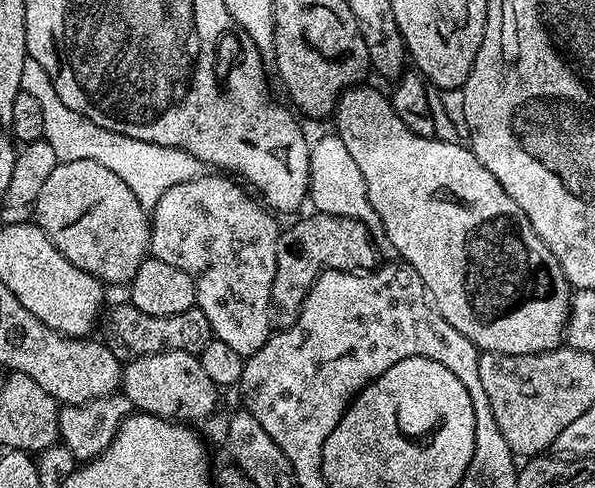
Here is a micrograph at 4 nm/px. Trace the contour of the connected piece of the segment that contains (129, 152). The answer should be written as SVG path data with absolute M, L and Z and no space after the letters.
M28 60L22 68L21 76L22 92L33 95L37 103L41 103L41 115L45 119L45 131L43 140L53 147L60 161L72 161L73 159L93 159L93 163L101 163L109 167L113 175L119 176L137 195L137 203L148 211L155 208L157 199L169 191L177 183L194 181L201 173L201 162L193 155L189 155L180 149L161 147L157 143L145 143L137 139L129 139L117 131L109 131L105 127L97 127L97 123L90 121L83 113L73 111L61 103L57 91L53 91L49 75L45 75L45 67L41 63Z

